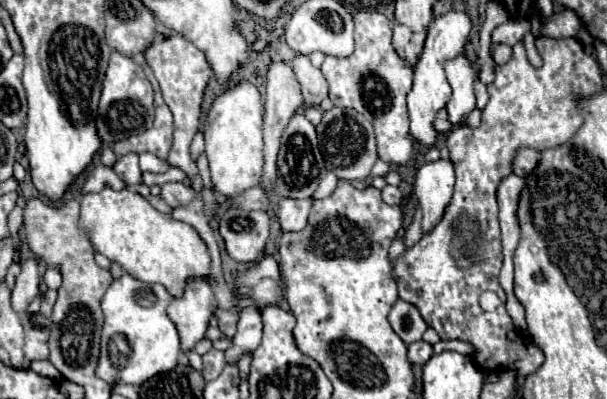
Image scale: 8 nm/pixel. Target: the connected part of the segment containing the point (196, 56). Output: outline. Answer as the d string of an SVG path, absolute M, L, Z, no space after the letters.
M172 34L172 36L156 40L144 52L144 56L146 56L146 62L152 68L160 88L162 88L166 104L170 106L170 110L174 114L174 144L172 144L172 150L168 156L168 164L184 170L192 178L194 188L198 188L202 184L202 178L198 174L196 162L190 158L190 142L200 126L198 118L200 118L200 108L202 108L202 94L204 94L204 88L212 76L212 70L206 62L204 54L180 34Z

